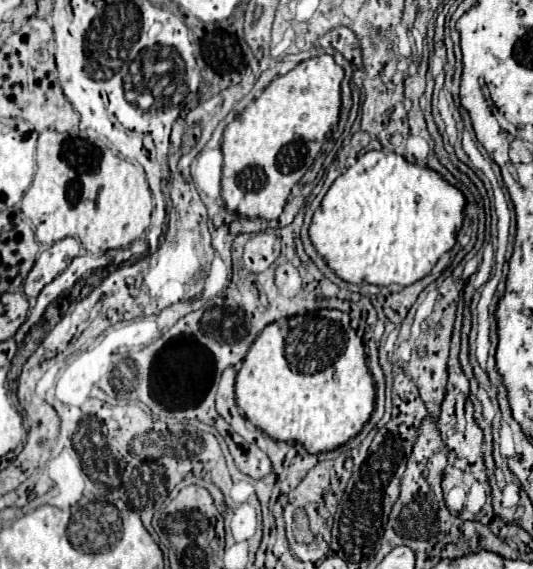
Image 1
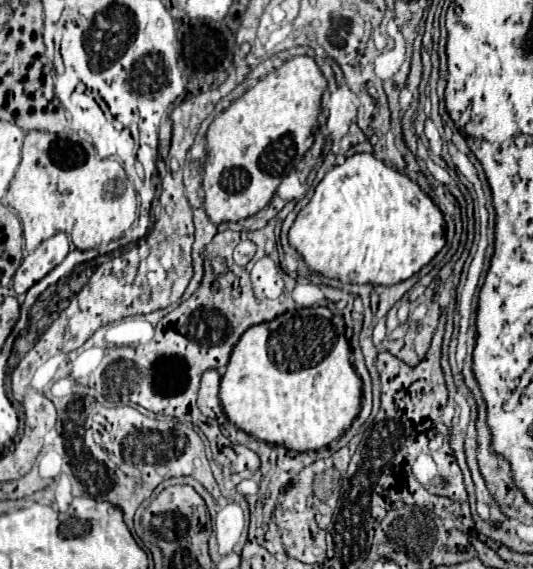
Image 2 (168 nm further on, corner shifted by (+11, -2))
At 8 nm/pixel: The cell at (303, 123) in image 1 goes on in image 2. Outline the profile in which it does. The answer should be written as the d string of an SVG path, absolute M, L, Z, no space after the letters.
M294 56L280 68L264 76L254 88L246 90L244 96L234 100L222 114L214 118L206 134L206 162L202 182L204 208L214 224L250 218L270 204L278 184L298 166L298 162L314 142L314 132L318 130L320 116L320 98L326 86L328 82L314 58Z

